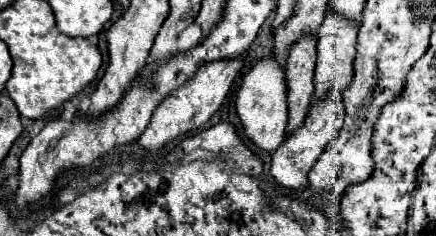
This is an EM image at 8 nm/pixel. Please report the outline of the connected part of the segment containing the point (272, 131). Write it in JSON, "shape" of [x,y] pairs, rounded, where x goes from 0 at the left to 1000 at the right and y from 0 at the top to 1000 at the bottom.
{"shape":[[[599,250],[562,326],[544,394],[544,496],[553,504],[562,581],[599,640],[626,648],[654,589],[658,530],[658,411],[654,411],[654,301],[635,284],[631,250]]]}

